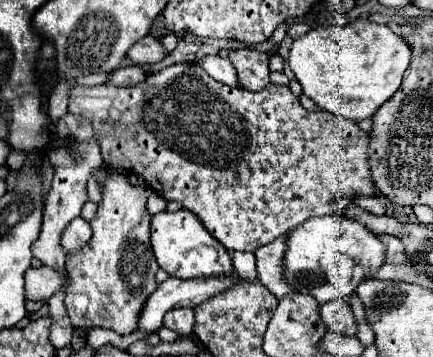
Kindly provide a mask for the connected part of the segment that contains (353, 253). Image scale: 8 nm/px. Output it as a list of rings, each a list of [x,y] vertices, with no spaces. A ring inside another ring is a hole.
[[[338,215],[312,217],[288,233],[284,275],[292,283],[294,291],[310,293],[318,303],[326,303],[350,297],[362,281],[370,279],[370,275],[382,267],[384,253],[386,245],[380,243],[378,235],[362,223]]]

